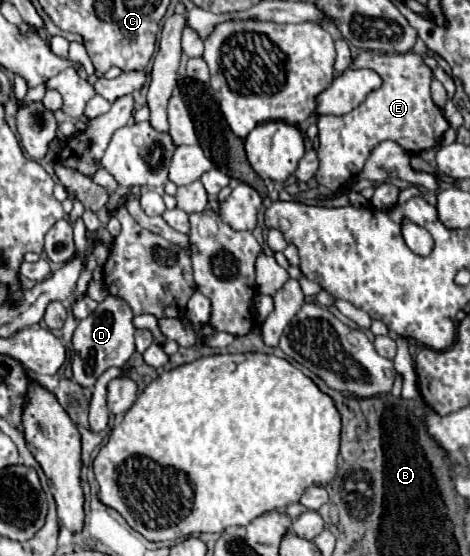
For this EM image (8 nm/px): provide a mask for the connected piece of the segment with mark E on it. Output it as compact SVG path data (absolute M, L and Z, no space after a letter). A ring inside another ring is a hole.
M361 52L351 68L371 68L385 82L383 88L371 92L355 110L343 116L319 116L319 170L317 182L329 190L339 190L351 176L363 170L371 150L383 140L395 140L407 152L419 154L441 142L443 132L449 128L445 116L431 100L433 70L423 62L423 56L407 52L395 56L383 56L377 52Z

